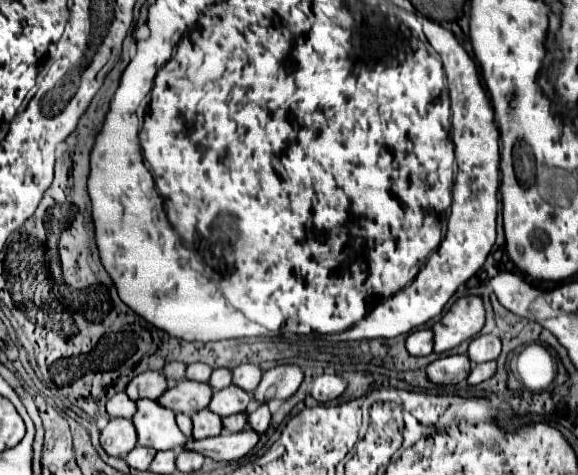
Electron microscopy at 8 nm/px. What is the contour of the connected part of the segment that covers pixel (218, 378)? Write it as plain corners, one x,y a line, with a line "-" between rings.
227,367
215,369
213,375
211,375
211,379
209,379
209,385
213,387
213,391
229,387
231,385
231,369
227,369

